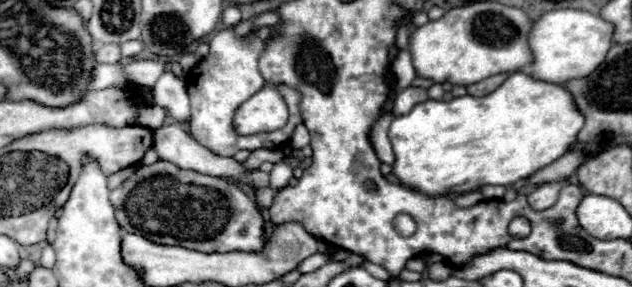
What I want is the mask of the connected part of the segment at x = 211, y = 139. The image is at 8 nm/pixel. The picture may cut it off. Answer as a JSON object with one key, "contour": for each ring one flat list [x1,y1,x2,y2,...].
{"contour":[[227,28,217,32,209,42,209,46,211,46,209,54,201,62,197,62,197,66,187,74,187,92,191,98,191,120,189,120,191,136,209,150,215,150,215,154,227,154,227,156,235,156,243,148,257,150,257,148,279,148,287,144,293,134,293,128,301,122,301,114,299,114,299,92,291,90,285,84,277,86,283,100,289,102,291,106,291,122,285,128,275,132,241,136,233,126,237,108,267,84,257,68,257,56,263,50,263,42,257,38,257,34,251,32,245,38,237,38,233,30]]}

